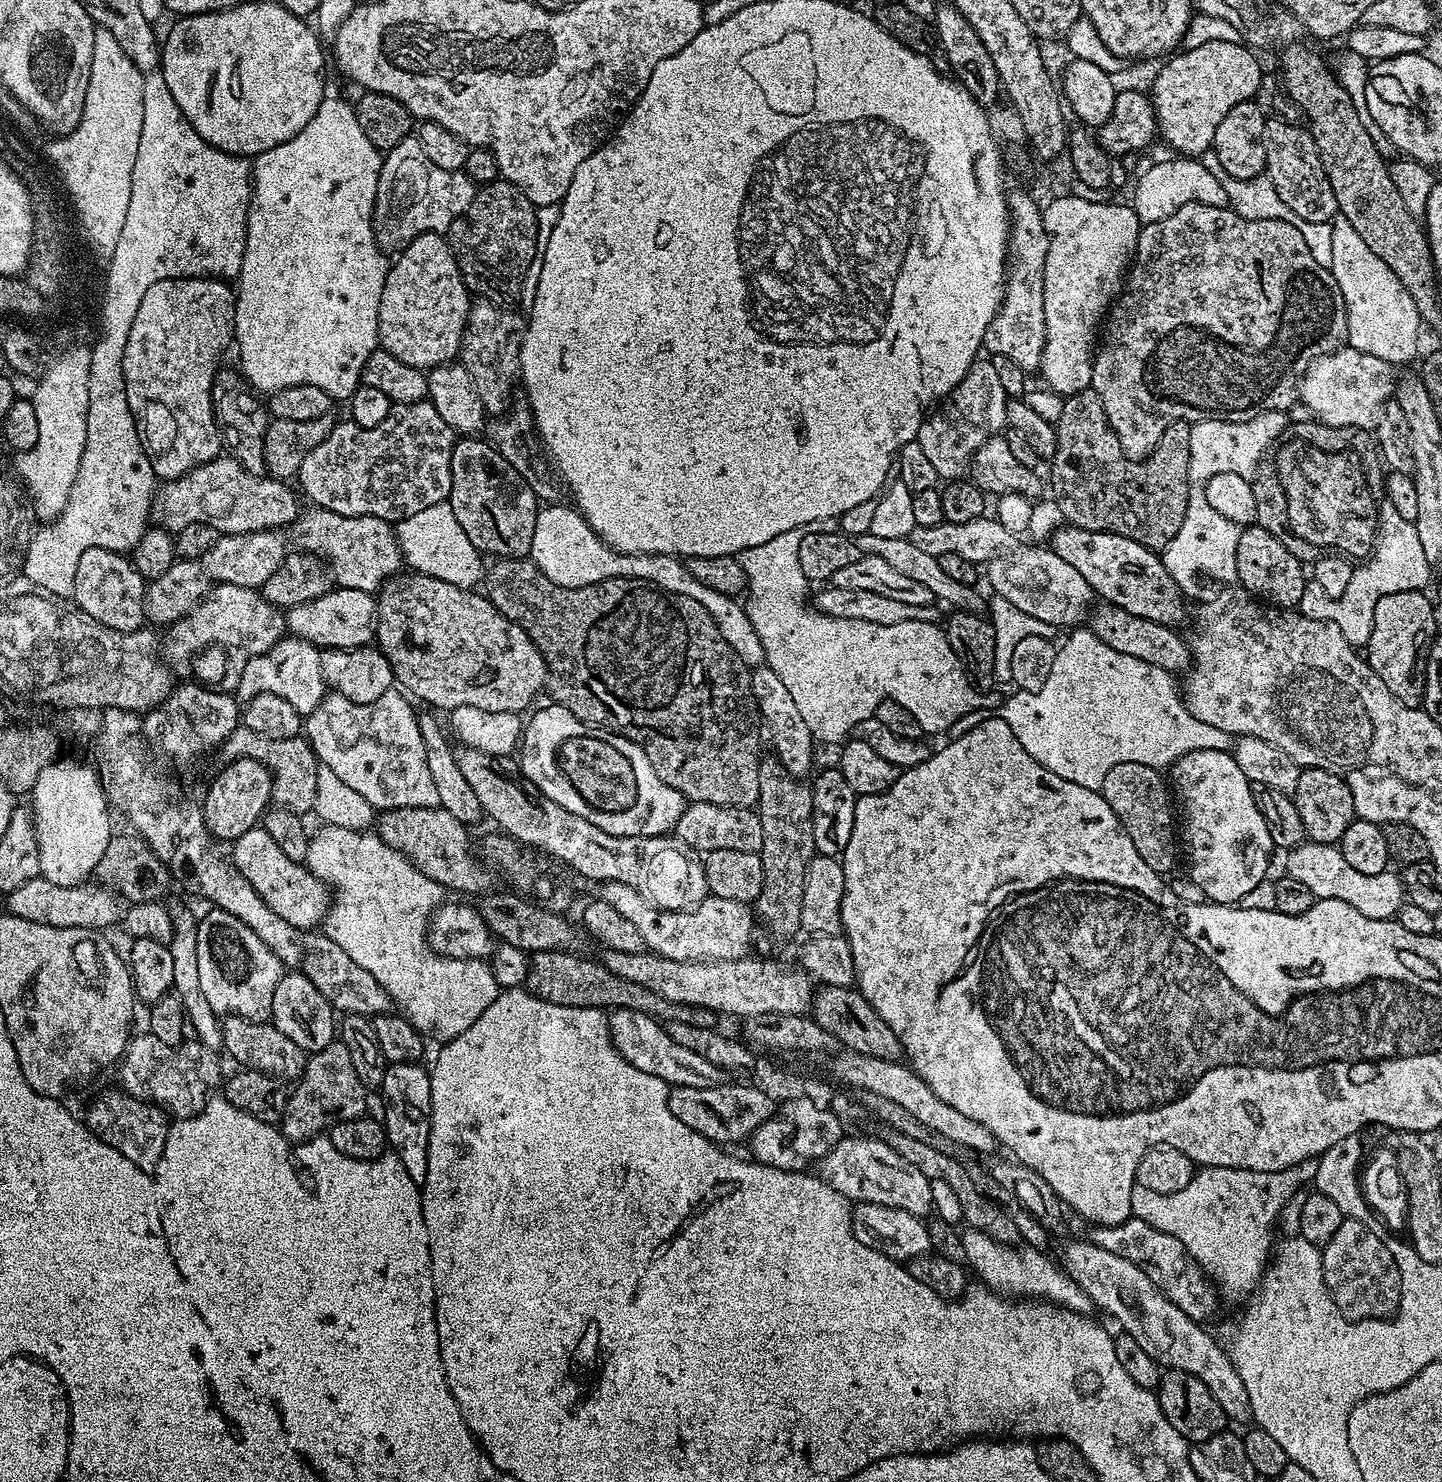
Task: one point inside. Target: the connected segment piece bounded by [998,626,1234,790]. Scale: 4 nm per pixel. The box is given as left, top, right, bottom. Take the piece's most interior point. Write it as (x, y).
(1099, 708)

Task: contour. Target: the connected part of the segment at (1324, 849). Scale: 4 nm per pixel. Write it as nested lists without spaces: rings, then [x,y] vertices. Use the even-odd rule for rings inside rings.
[[[1305,842],[1287,853],[1288,868],[1286,874],[1290,878],[1298,878],[1316,895],[1317,900],[1337,900],[1346,902],[1346,906],[1354,906],[1358,914],[1366,914],[1366,918],[1375,920],[1391,920],[1406,902],[1404,881],[1392,870],[1382,874],[1362,874],[1354,870],[1346,858],[1342,858],[1339,847],[1335,844],[1314,844]]]

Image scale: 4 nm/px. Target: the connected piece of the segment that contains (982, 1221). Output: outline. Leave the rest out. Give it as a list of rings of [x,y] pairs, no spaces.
[[[880,1124],[878,1130],[880,1130],[878,1131],[879,1138],[896,1150],[902,1158],[906,1158],[911,1165],[918,1166],[926,1178],[930,1181],[941,1180],[953,1188],[954,1194],[958,1194],[958,1202],[962,1202],[963,1223],[966,1224],[972,1220],[972,1223],[967,1226],[969,1229],[981,1231],[992,1238],[1001,1240],[1012,1240],[1013,1236],[1016,1236],[1018,1228],[1014,1226],[1014,1222],[1008,1224],[1010,1218],[1006,1218],[1006,1214],[1002,1214],[998,1205],[978,1192],[977,1187],[968,1177],[967,1167],[955,1156],[946,1157],[941,1151],[934,1150],[933,1147],[926,1146],[925,1143],[918,1142],[909,1135],[899,1133],[898,1130],[894,1130],[886,1124]]]

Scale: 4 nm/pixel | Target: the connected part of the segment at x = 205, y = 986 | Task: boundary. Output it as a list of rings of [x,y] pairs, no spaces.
[[[208,910],[203,917],[199,917],[196,925],[196,949],[198,950],[198,982],[202,986],[202,994],[206,1002],[210,1002],[210,1010],[214,1010],[217,1016],[241,1016],[251,1020],[267,1021],[272,1015],[272,1003],[274,1002],[274,986],[278,986],[282,975],[280,959],[262,942],[246,922],[234,918],[234,914],[219,910]]]

